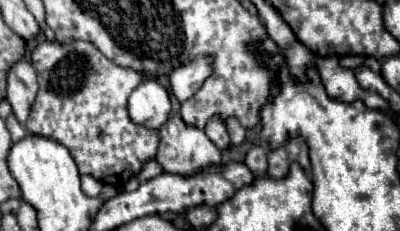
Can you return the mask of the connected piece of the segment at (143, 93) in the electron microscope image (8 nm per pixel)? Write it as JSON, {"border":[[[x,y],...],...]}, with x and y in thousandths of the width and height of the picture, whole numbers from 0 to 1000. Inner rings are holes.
{"border":[[[358,333],[323,420],[328,524],[368,558],[398,558],[428,481],[428,429],[418,377],[388,333]]]}

